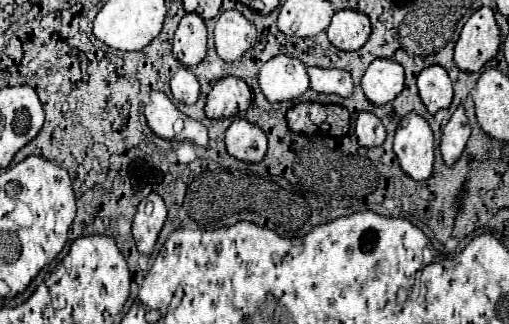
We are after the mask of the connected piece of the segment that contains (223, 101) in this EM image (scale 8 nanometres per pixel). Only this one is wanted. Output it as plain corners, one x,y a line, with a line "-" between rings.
233,76
221,78
207,96
207,118
231,118
251,106
251,88

